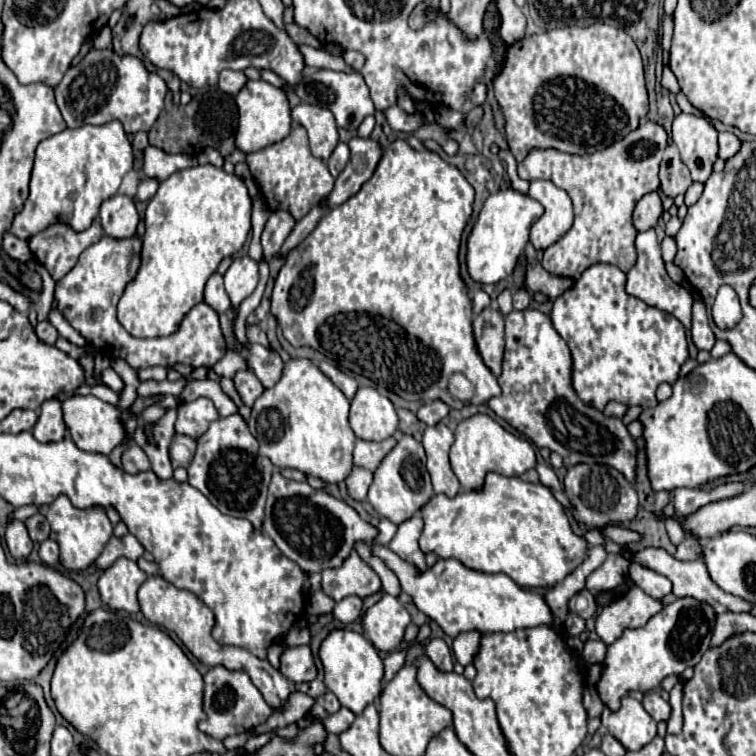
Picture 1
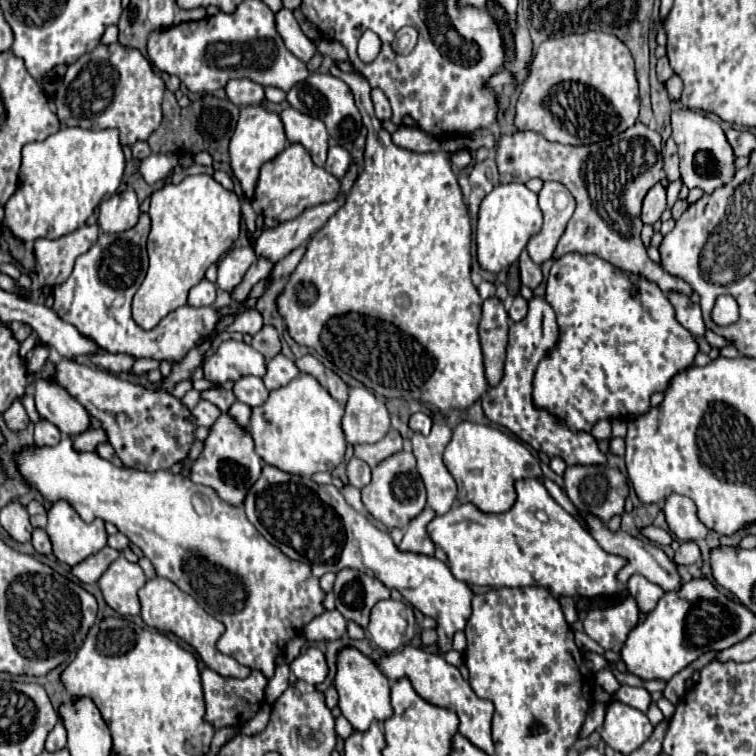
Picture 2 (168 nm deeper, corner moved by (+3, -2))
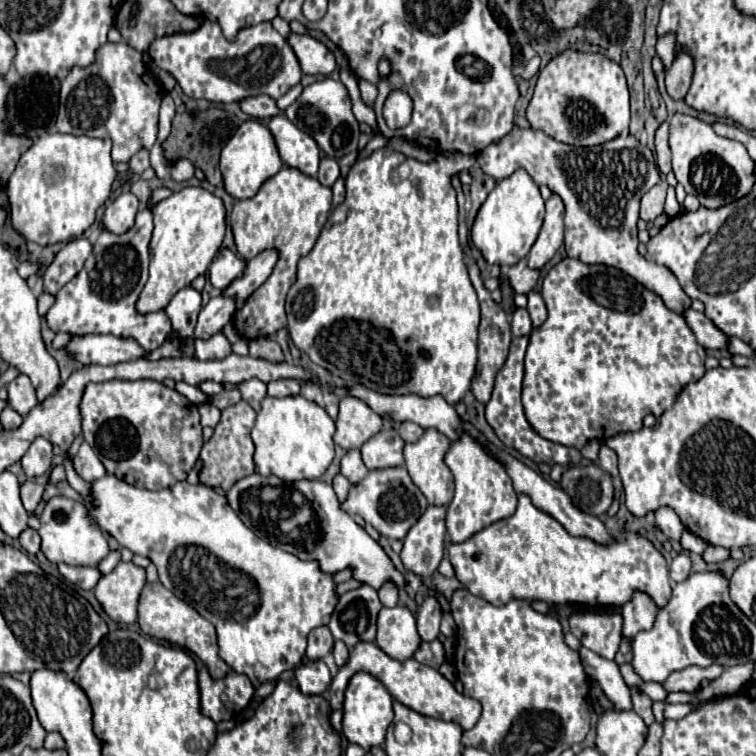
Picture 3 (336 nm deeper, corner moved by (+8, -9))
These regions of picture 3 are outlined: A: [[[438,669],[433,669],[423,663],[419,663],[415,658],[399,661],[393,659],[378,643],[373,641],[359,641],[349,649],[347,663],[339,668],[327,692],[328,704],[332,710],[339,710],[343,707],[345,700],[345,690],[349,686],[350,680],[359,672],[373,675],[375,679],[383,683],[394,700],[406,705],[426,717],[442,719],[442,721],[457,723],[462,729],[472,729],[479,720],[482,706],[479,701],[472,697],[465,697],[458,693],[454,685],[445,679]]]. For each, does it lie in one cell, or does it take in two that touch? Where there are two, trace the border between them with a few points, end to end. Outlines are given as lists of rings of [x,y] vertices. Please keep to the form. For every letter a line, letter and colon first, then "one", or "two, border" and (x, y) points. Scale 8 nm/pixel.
A: one

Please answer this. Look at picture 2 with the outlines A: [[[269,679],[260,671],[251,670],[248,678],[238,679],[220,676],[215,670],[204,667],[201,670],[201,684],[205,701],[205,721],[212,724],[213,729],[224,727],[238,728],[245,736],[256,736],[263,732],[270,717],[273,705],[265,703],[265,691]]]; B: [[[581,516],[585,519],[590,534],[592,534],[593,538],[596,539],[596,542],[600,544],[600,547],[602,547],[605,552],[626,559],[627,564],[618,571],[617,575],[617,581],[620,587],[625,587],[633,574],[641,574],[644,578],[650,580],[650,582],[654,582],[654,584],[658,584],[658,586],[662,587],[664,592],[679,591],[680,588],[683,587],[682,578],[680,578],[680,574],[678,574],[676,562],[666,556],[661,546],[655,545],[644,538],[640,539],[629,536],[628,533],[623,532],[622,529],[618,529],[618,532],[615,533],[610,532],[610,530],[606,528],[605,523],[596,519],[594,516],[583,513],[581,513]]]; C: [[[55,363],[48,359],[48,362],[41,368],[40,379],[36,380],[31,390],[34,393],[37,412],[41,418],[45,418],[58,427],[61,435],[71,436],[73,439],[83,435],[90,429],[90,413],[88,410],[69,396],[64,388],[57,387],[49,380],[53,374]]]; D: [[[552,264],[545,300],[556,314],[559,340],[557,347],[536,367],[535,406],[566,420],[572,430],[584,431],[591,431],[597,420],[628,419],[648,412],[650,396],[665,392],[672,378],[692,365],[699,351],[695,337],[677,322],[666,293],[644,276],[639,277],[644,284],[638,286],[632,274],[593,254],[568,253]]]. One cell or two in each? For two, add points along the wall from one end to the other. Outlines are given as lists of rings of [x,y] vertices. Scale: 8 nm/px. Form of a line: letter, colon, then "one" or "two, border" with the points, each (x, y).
A: two, border (264, 702), (257, 712), (238, 728)
B: one
C: one
D: one

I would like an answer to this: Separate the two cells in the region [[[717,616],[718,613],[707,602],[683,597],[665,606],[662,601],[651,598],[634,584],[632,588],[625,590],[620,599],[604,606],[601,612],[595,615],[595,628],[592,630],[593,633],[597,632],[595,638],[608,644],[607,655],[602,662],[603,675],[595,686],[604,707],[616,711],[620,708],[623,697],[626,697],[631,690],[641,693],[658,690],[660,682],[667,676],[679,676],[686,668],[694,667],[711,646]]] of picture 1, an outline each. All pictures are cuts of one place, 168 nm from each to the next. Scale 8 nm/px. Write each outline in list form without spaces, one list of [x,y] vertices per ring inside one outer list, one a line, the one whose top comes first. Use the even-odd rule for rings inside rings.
[[[633,584],[620,599],[597,612],[592,632],[597,632],[595,638],[610,645],[621,638],[624,630],[645,626],[652,616],[663,609],[663,605],[662,601],[651,598]]]
[[[683,597],[677,598],[671,604],[663,605],[663,609],[652,616],[645,626],[624,630],[621,638],[608,645],[607,655],[602,662],[603,675],[595,686],[604,707],[616,711],[620,708],[623,697],[626,697],[631,690],[641,693],[648,690],[658,690],[660,682],[667,676],[679,676],[686,668],[694,667],[711,646],[711,637],[713,637],[715,631],[717,616],[718,613],[707,602],[701,602],[696,598]]]

